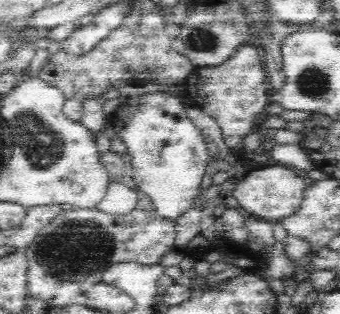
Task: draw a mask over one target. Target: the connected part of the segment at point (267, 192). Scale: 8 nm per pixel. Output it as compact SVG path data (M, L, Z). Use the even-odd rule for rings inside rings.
M271 165L271 167L255 169L255 171L247 173L245 177L241 177L239 183L235 185L235 199L245 209L245 213L249 211L257 219L275 223L275 221L283 221L299 211L303 189L305 189L305 181L299 171L293 171L291 167L283 167L283 165Z

